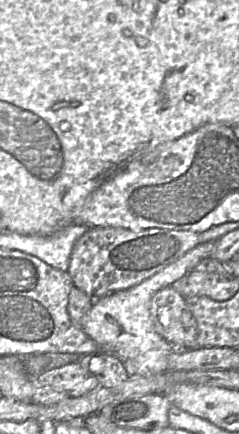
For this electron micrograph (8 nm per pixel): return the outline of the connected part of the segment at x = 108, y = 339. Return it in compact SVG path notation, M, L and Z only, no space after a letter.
M216 240L200 243L173 263L140 283L94 299L93 305L81 322L81 328L99 346L100 352L118 357L129 375L152 375L168 370L168 357L175 347L158 334L150 314L153 295L185 276L205 258L211 257Z

